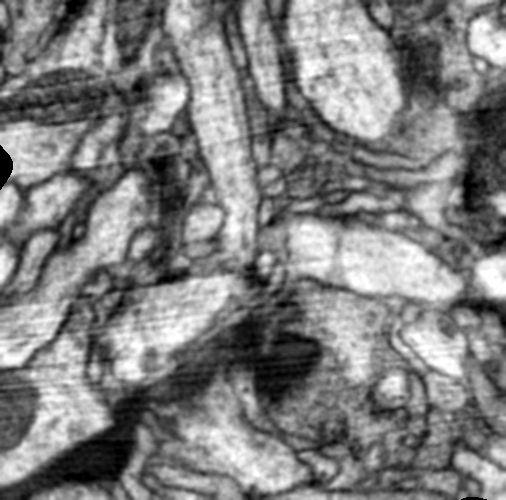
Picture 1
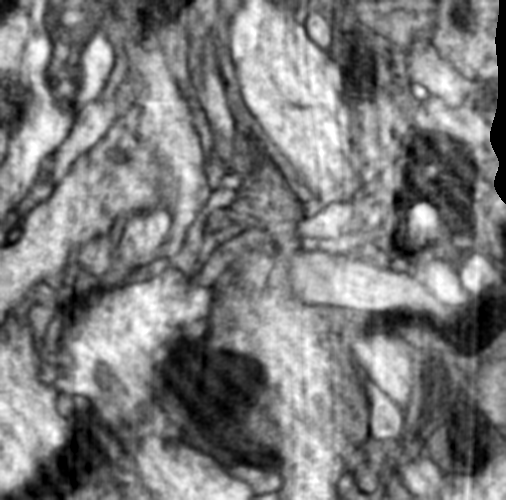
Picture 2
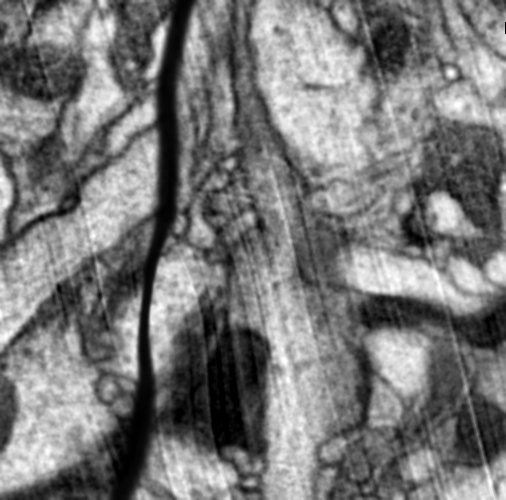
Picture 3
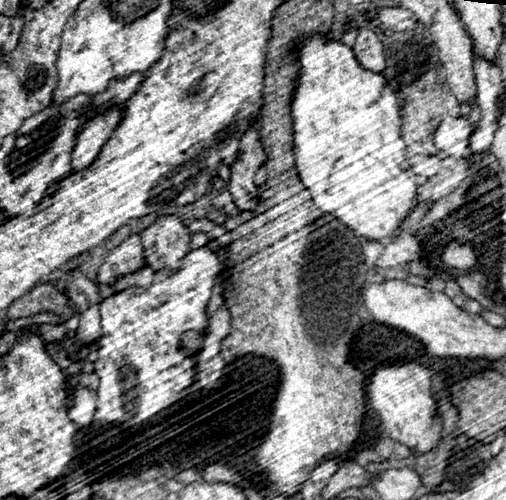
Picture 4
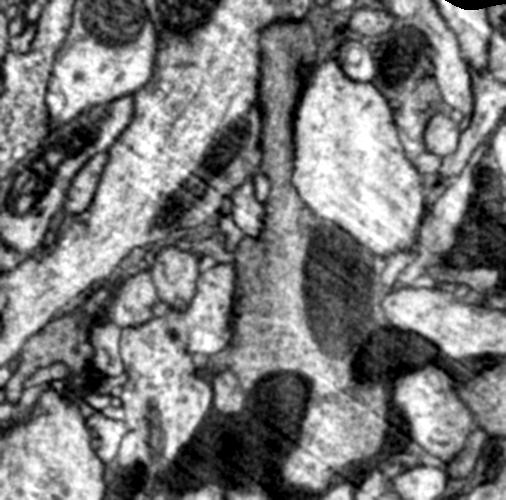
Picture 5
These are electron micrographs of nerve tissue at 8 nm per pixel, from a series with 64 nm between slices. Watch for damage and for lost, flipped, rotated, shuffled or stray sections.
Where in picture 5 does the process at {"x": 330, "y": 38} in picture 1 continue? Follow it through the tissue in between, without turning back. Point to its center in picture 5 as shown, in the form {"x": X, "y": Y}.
{"x": 350, "y": 166}

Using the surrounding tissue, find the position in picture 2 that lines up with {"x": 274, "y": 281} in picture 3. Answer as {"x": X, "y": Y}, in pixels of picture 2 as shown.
{"x": 266, "y": 305}

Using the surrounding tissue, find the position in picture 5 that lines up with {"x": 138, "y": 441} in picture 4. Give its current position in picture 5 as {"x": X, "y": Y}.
{"x": 165, "y": 469}

